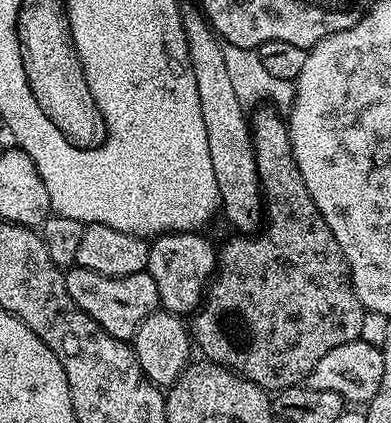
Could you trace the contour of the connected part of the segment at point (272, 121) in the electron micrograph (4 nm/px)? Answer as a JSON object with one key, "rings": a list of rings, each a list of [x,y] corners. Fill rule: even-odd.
{"rings":[[[260,108],[255,113],[250,118],[252,148],[256,152],[256,171],[267,225],[255,236],[232,236],[236,238],[219,247],[218,269],[200,309],[191,319],[190,337],[195,349],[199,353],[201,350],[207,361],[217,362],[249,378],[264,390],[279,392],[301,385],[314,364],[318,364],[326,352],[338,348],[338,344],[357,341],[366,311],[354,292],[346,256],[342,248],[338,248],[330,224],[326,224],[310,192],[306,192],[306,180],[302,180],[302,172],[298,172],[294,160],[287,121],[281,115],[279,118],[272,108]]]}

